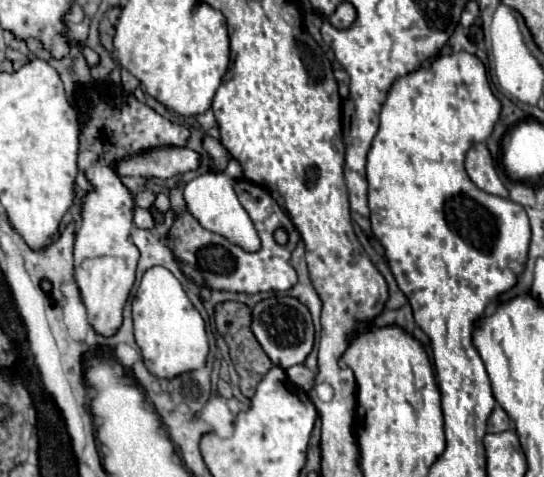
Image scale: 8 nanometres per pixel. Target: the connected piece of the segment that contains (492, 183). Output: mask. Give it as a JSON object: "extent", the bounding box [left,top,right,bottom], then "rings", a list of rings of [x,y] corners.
{"extent":[465,144,509,198],"rings":[[[473,144],[467,152],[465,158],[465,168],[469,178],[485,192],[493,194],[493,196],[501,196],[507,198],[509,192],[503,186],[503,182],[499,180],[497,172],[495,172],[495,164],[493,158],[489,154],[489,148],[485,144]]]}

